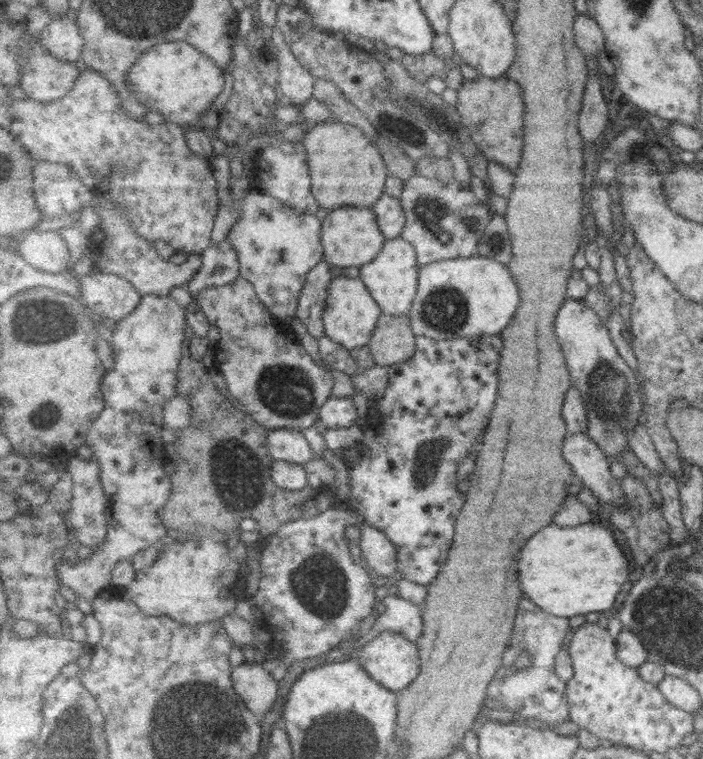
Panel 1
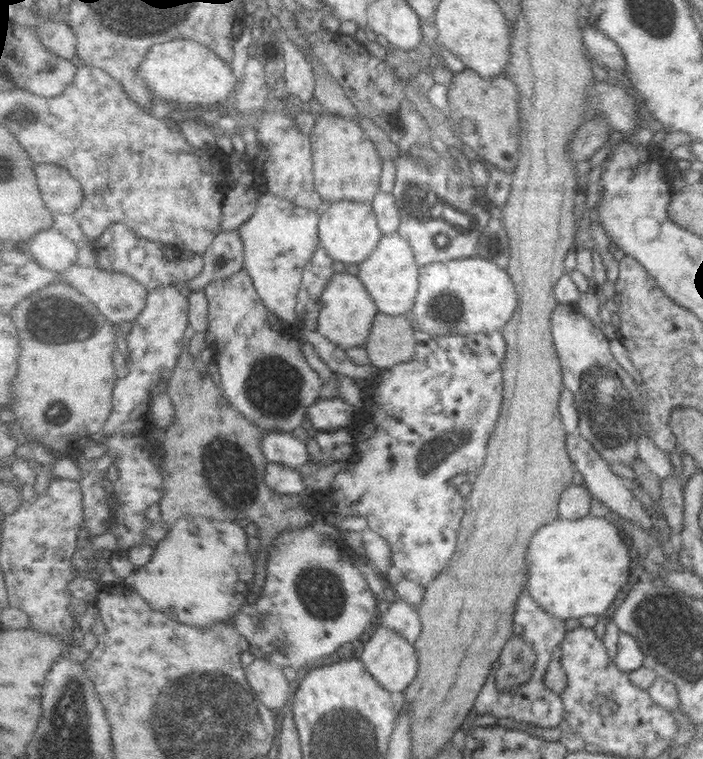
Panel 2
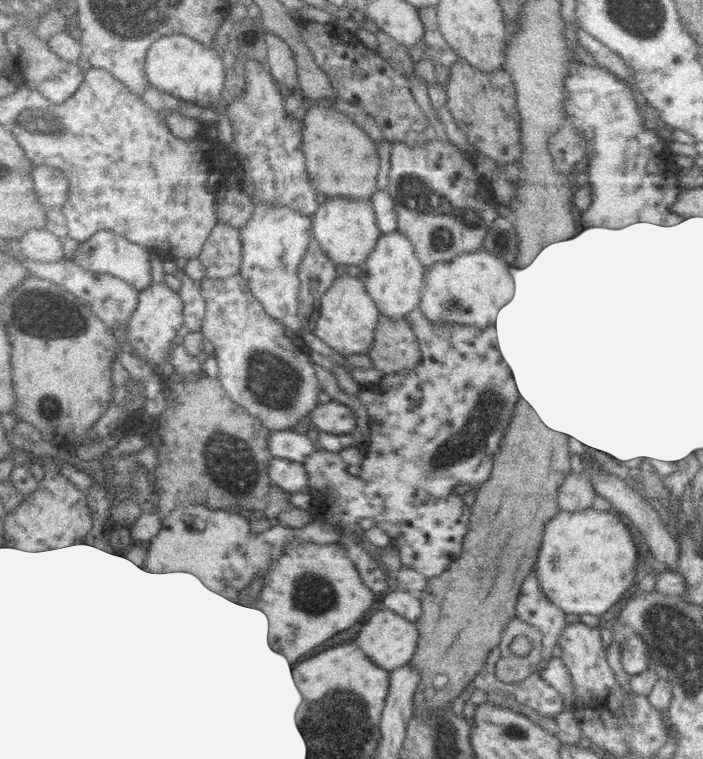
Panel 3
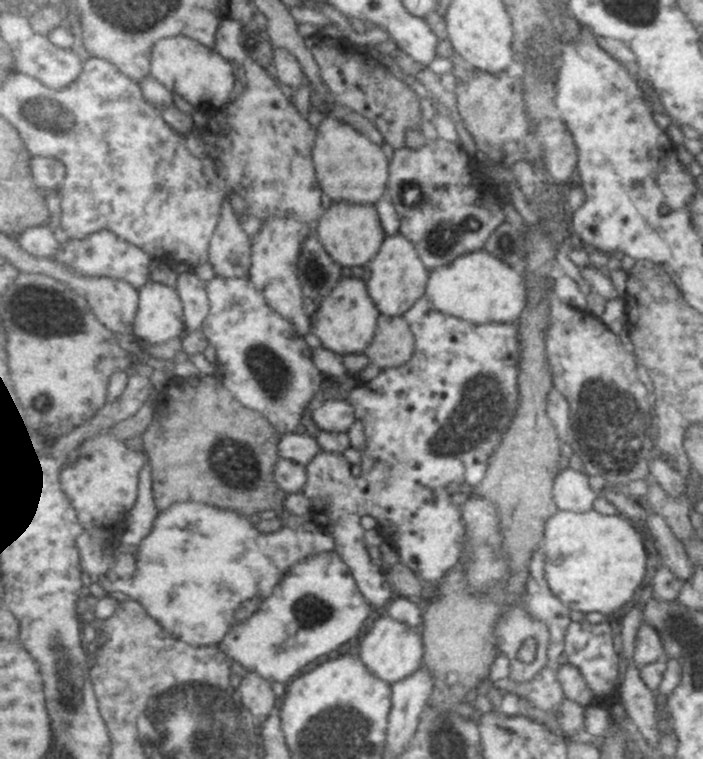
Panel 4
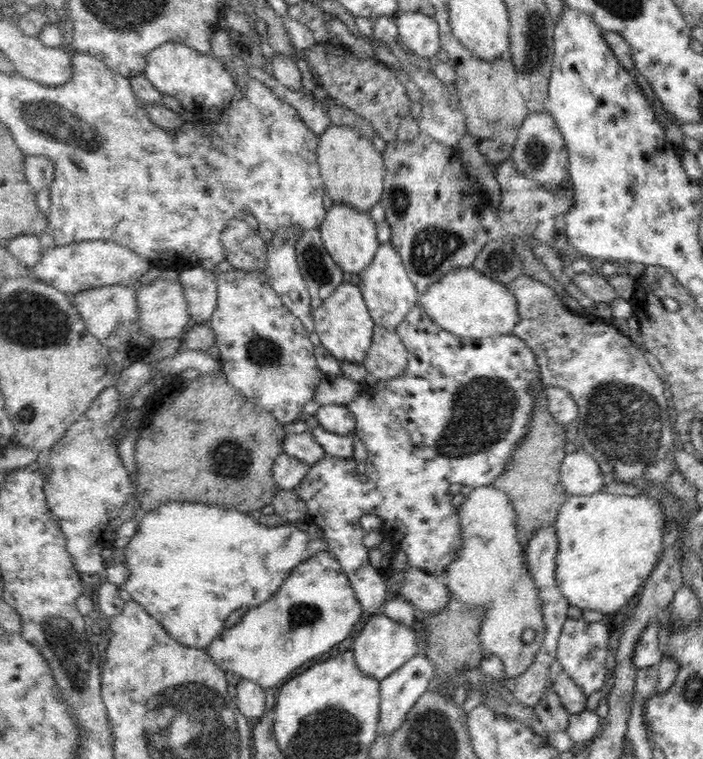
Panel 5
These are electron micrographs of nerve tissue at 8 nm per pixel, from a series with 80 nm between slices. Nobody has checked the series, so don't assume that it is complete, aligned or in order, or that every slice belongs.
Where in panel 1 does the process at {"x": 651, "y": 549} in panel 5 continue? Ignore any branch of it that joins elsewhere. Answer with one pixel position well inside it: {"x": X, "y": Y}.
{"x": 572, "y": 571}

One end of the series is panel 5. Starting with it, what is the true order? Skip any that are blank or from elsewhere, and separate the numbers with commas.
5, 4, 3, 2, 1

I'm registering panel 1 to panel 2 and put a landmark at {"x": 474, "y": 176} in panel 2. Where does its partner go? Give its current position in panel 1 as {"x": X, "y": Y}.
{"x": 480, "y": 176}

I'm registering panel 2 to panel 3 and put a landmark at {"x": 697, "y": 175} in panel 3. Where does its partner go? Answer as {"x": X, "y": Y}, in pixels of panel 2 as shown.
{"x": 697, "y": 180}

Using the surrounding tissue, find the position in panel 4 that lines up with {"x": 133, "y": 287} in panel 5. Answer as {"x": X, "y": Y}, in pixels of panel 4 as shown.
{"x": 134, "y": 283}

